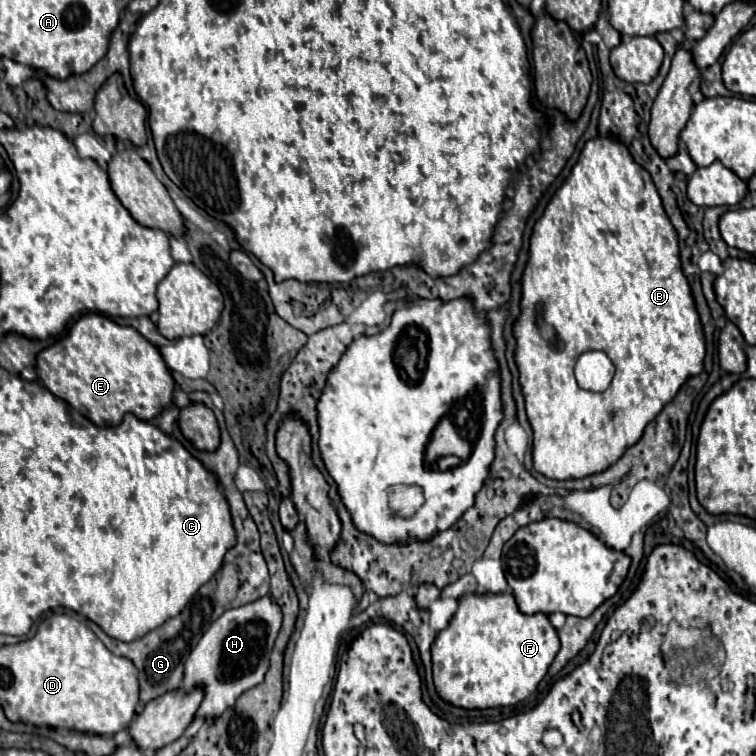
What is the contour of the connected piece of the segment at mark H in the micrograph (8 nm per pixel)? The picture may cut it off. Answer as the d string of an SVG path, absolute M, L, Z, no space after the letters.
M263 596L251 604L241 608L225 610L203 634L199 644L193 648L185 662L181 692L191 692L193 688L201 688L203 700L197 710L197 718L217 720L227 708L235 704L235 700L249 688L263 682L269 670L269 654L273 650L273 642L281 628L281 610L269 598Z

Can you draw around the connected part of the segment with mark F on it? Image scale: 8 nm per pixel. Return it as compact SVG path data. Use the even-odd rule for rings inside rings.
M467 594L459 598L459 608L451 618L449 628L437 634L431 652L433 680L443 700L461 708L495 708L513 706L535 692L559 652L559 638L545 614L521 614L513 594Z

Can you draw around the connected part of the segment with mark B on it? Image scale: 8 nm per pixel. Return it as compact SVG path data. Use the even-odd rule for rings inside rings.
M617 138L589 140L579 156L577 166L573 168L571 176L559 188L559 192L549 202L545 214L535 224L535 230L531 236L531 248L529 248L529 262L527 262L525 272L523 272L521 318L515 324L517 366L519 366L521 386L523 386L523 394L525 394L525 404L527 404L527 418L529 418L531 428L533 428L533 462L535 462L535 470L539 474L553 478L553 480L571 480L571 478L585 478L585 476L607 470L607 466L611 466L611 462L617 462L625 454L627 448L631 448L635 442L639 442L645 426L661 412L661 408L667 402L671 402L675 398L679 388L689 378L701 374L703 358L705 358L705 334L703 334L703 324L699 320L699 314L695 310L695 300L691 296L689 282L681 270L677 242L679 240L677 240L675 228L671 226L671 222L661 206L661 198L653 186L649 172L633 162L631 154ZM589 350L605 352L615 366L613 382L605 392L583 390L583 388L579 388L575 376L573 376L573 368L575 368L577 358Z

